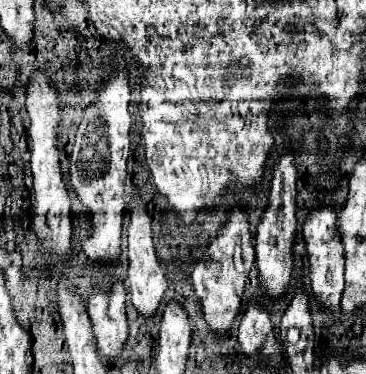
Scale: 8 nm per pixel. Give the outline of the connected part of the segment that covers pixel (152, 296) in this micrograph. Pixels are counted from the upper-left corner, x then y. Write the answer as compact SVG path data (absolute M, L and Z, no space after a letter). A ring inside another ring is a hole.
M134 202L132 214L130 214L130 226L128 226L128 290L130 290L130 302L136 308L138 314L150 318L156 314L164 292L168 288L168 280L162 268L162 262L158 260L152 244L152 226L150 226L150 214L140 202Z

